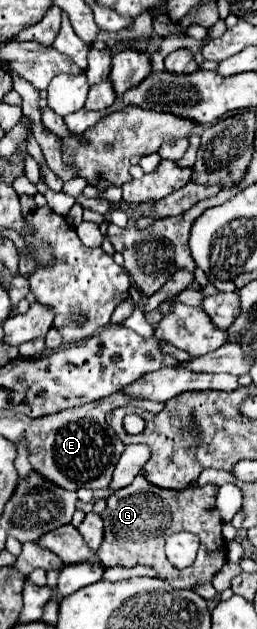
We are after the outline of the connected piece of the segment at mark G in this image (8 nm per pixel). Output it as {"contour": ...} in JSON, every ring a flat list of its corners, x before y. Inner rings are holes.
{"contour":[[137,474,135,480,115,490,107,498,107,508,101,514,105,520,105,538,101,548,97,550,97,556,103,566,147,566,157,572,157,578,167,580,173,588,193,588,205,582,211,582,213,576,221,570,221,566,227,562,227,546,225,538,221,534,221,514,215,508,217,498,217,486,199,486,191,484,183,490,163,490,159,486,151,486,143,474],[175,532,191,532,199,536,199,552,195,562,189,568,177,570,167,558,165,558,165,540,167,536]]}

